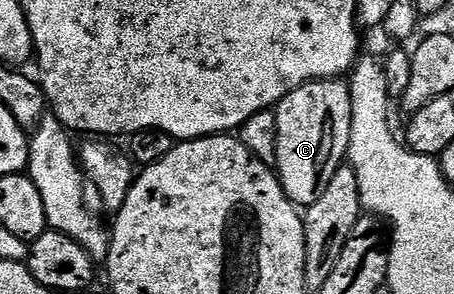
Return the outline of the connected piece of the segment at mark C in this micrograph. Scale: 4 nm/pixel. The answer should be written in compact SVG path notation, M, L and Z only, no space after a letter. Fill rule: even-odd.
M320 79L291 91L277 105L277 153L274 170L285 197L306 209L325 193L333 173L344 166L351 128L351 89L346 82Z

